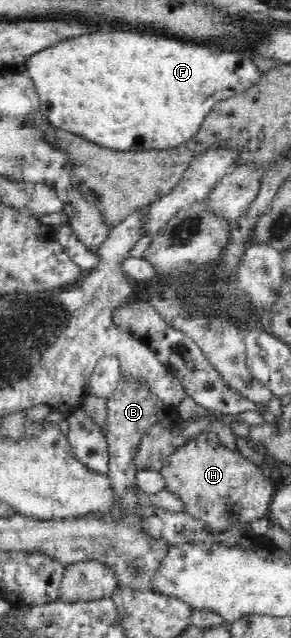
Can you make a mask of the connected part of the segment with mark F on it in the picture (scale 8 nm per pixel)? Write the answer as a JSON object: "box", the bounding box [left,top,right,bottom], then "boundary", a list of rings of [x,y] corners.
{"box":[25,28,260,152],"boundary":[[[130,28],[82,34],[28,56],[25,73],[37,93],[39,112],[53,126],[107,148],[133,152],[173,148],[197,132],[201,120],[217,101],[241,92],[259,77],[260,71],[253,61],[236,50],[223,52],[219,46],[199,46],[195,40],[161,38],[155,34],[139,36],[139,32]]]}

